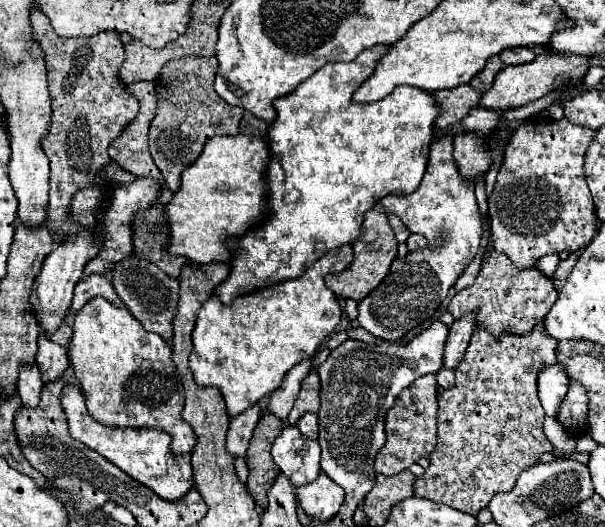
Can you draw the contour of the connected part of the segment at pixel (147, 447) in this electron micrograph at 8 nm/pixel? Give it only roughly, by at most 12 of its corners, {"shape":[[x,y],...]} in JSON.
{"shape":[[65,386],[69,430],[159,498],[193,488],[191,452],[157,428],[107,428]]}

